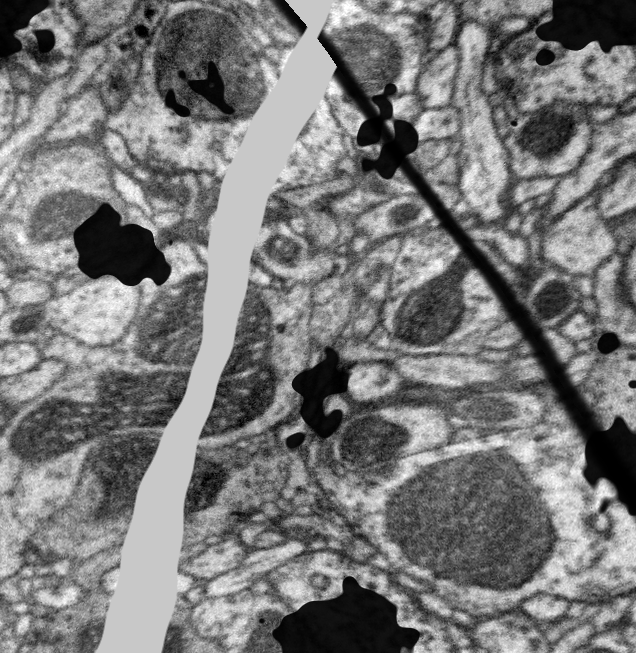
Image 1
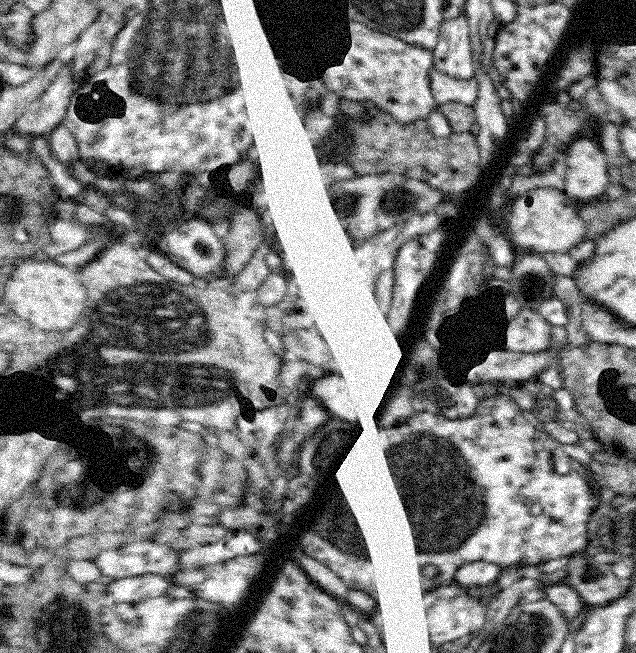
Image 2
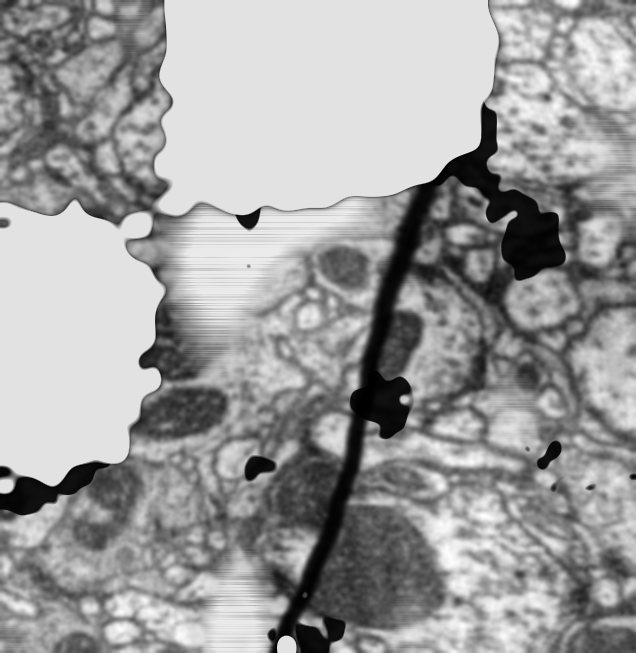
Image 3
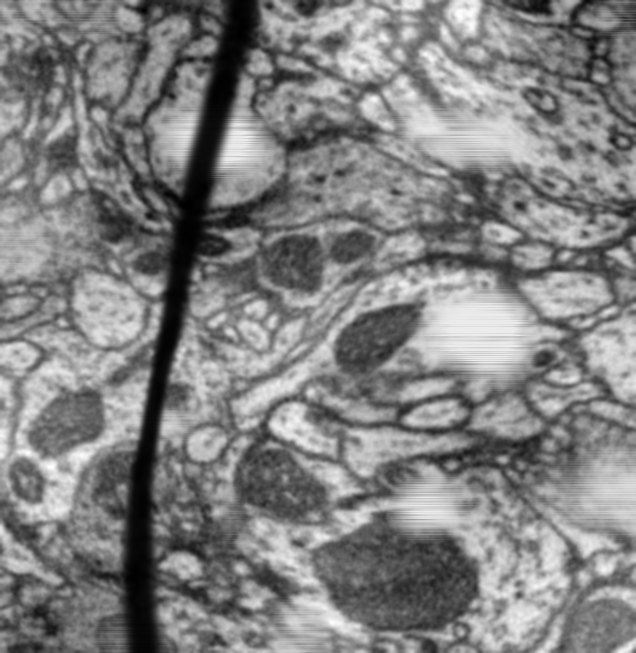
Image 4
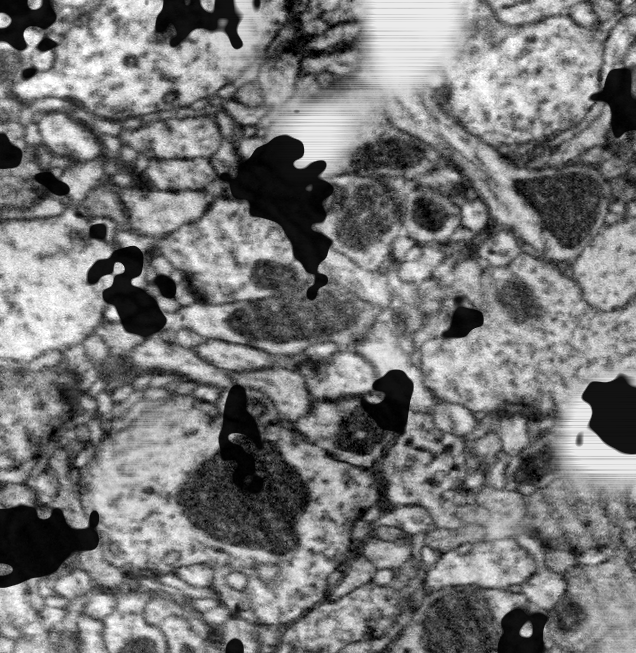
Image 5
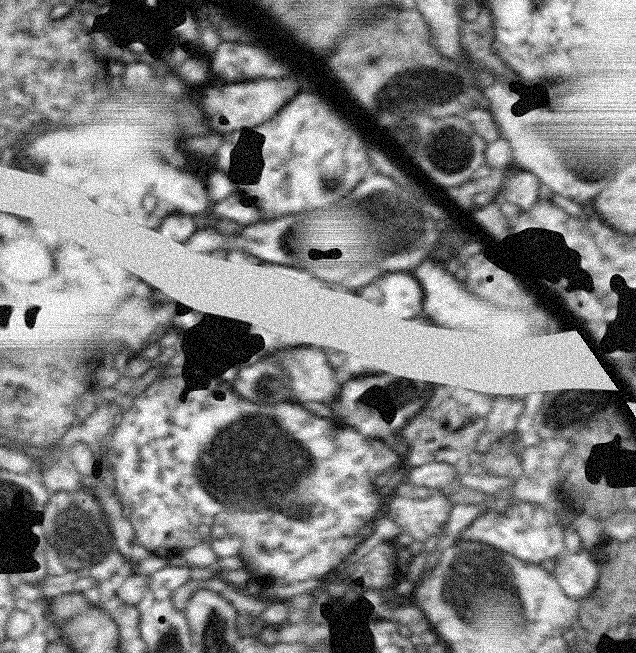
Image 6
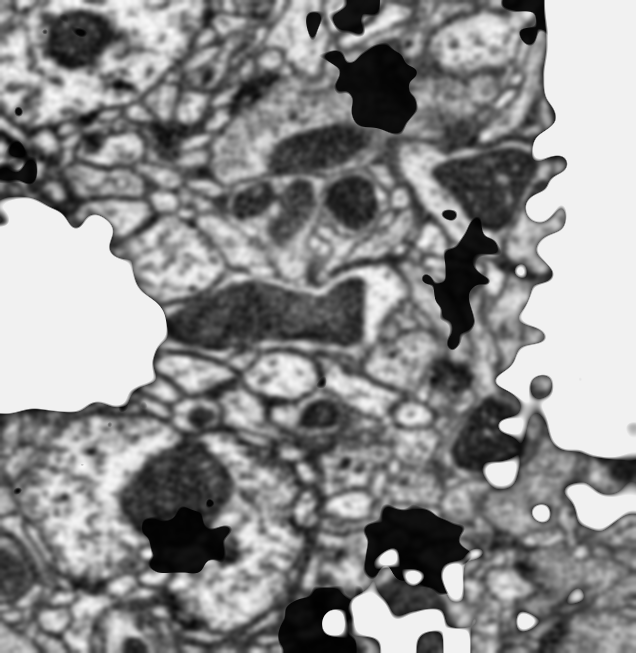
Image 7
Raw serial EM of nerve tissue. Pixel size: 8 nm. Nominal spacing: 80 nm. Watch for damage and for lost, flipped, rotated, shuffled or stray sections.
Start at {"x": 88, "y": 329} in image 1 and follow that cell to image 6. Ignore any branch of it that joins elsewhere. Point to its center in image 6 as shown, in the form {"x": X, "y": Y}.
{"x": 633, "y": 202}

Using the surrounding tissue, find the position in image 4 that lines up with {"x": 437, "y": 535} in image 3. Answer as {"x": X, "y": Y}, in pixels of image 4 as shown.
{"x": 461, "y": 529}

